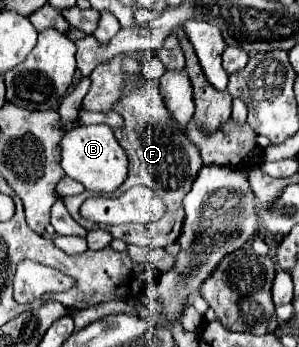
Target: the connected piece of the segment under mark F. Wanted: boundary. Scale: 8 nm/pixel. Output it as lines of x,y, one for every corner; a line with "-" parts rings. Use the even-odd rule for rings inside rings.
126,77
126,83
132,93
124,93
112,111
122,115
124,125
116,131
118,143
124,147
128,155
128,179
120,189
132,187
132,185
146,185
152,189
158,189
158,195
162,201
166,201
166,213
160,221
150,225
120,225
112,227
114,239
122,239
126,243
134,243
140,247
166,247
168,243
174,243
182,231
182,219
184,219
184,207
182,199
192,187
192,181
196,179
196,173
204,167
200,149
188,141
186,131
172,121
172,115
168,113
164,99
158,89
158,81
134,77
132,81

